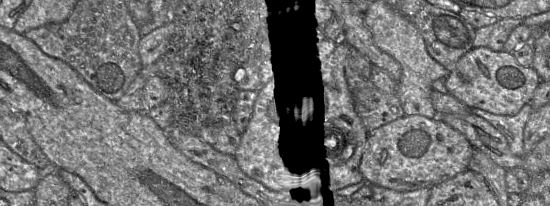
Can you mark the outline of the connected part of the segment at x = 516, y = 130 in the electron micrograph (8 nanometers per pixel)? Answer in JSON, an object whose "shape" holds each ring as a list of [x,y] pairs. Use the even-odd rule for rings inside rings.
{"shape":[[[530,103],[512,116],[496,115],[478,108],[471,108],[470,112],[488,121],[495,129],[504,135],[510,151],[519,157],[525,156],[523,130],[533,111]]]}

